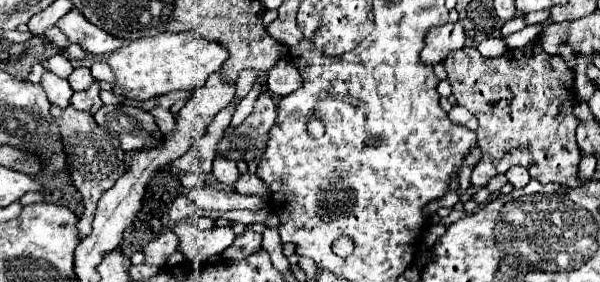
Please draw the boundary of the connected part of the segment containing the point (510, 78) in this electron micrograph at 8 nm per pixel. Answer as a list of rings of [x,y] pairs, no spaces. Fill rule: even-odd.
[[[540,35],[534,37],[522,49],[508,49],[500,57],[482,57],[474,47],[462,47],[444,61],[448,81],[452,85],[452,95],[458,105],[466,107],[478,119],[478,147],[482,149],[482,159],[472,171],[472,185],[482,187],[496,173],[506,173],[512,165],[526,167],[531,178],[540,183],[562,183],[562,185],[582,185],[576,177],[580,151],[576,149],[576,129],[580,119],[574,115],[576,89],[574,89],[574,71],[564,63],[560,55],[548,55],[542,49]]]

